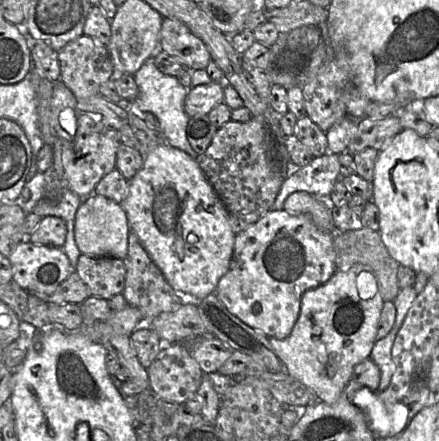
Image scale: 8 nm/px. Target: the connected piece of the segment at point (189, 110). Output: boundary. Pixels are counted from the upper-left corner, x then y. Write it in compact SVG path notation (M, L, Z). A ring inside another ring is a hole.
M210 82L189 88L184 109L189 117L208 114L224 101L224 87L221 82Z

